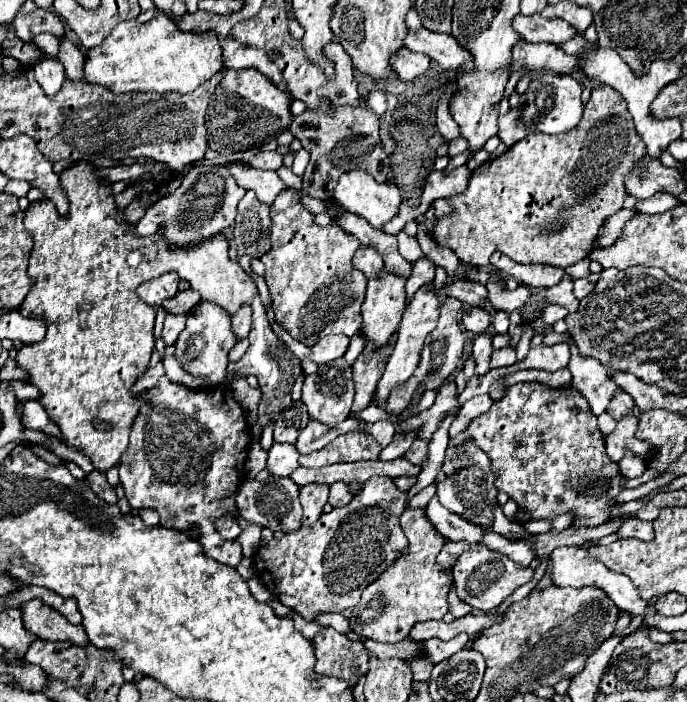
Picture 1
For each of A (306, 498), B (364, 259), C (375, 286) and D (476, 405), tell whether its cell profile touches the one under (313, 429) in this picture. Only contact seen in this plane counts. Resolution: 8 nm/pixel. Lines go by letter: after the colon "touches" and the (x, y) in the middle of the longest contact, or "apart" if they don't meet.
A: apart
B: apart
C: apart
D: apart

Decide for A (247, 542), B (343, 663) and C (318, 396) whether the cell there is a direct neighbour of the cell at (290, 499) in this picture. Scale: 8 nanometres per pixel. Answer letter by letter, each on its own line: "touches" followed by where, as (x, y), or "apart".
A: touches (255, 524)
B: apart
C: apart

